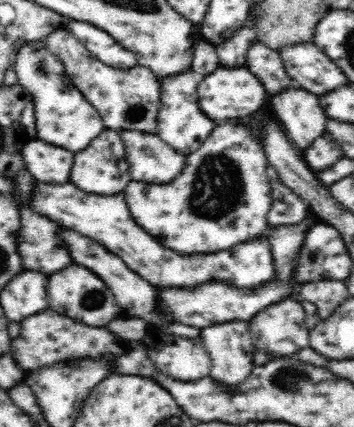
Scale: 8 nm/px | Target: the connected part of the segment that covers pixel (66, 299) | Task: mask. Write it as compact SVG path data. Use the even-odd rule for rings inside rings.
M71 263L62 271L49 275L49 279L50 283L47 286L49 308L58 313L64 313L73 320L92 327L105 327L107 323L122 315L114 294L87 267Z

